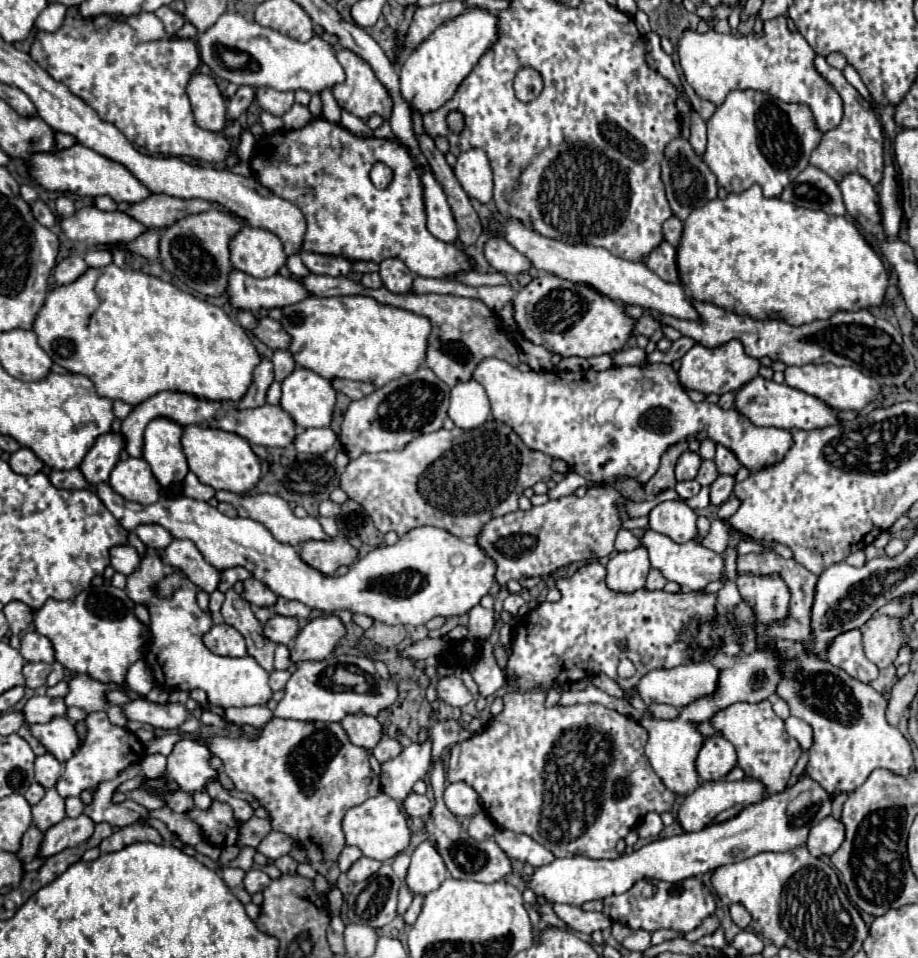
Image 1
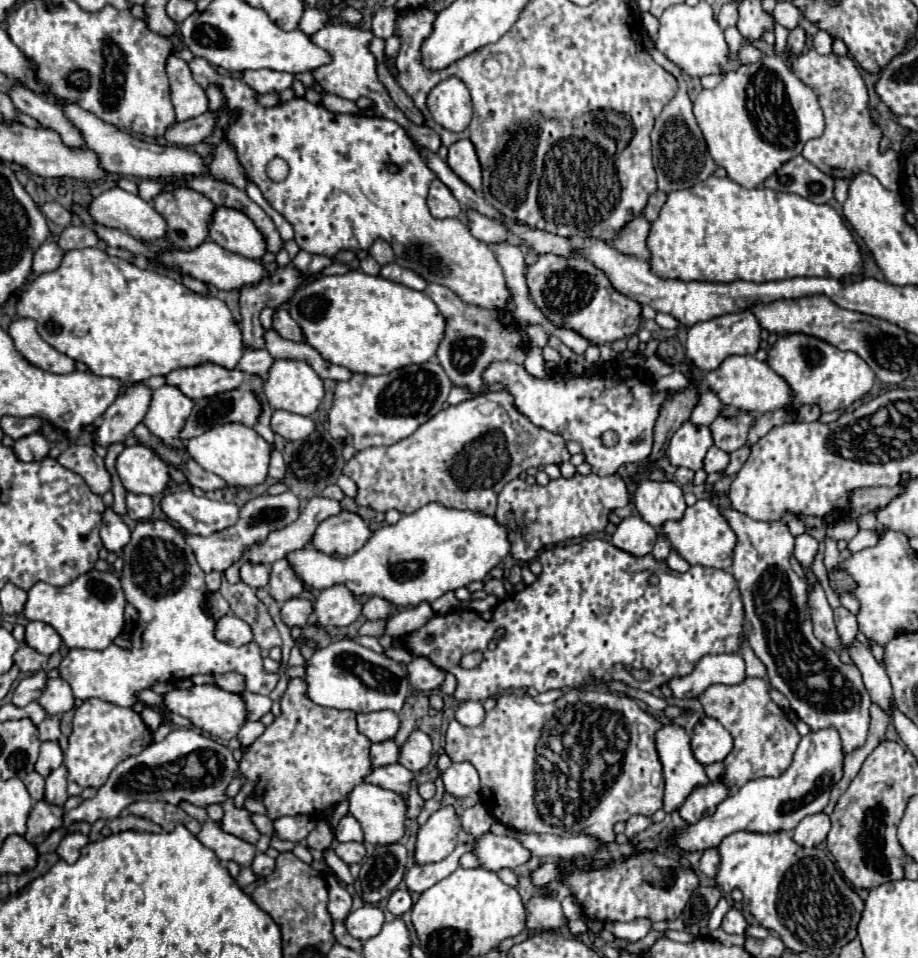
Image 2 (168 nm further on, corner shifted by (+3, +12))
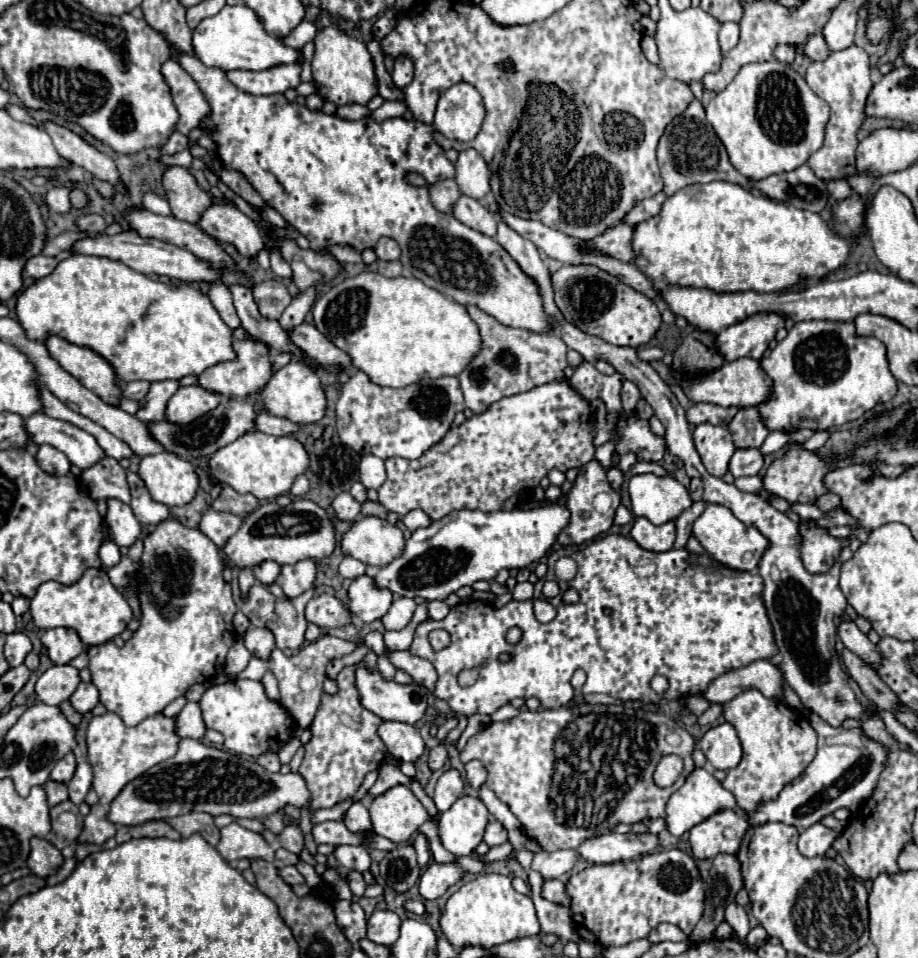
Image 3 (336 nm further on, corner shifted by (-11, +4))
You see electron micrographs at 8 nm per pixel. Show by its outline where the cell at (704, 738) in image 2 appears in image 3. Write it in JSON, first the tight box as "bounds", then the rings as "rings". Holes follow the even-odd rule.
{"bounds":[698,722,742,770],"rings":[[[724,722],[714,728],[710,728],[702,740],[698,742],[700,750],[704,752],[706,760],[718,768],[718,770],[730,770],[736,768],[740,758],[742,758],[742,748],[738,734],[732,724]]]}

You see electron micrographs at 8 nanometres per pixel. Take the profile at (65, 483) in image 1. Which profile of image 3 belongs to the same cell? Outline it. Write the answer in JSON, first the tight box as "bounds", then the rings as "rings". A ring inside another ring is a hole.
{"bounds":[80,458,130,502],"rings":[[[102,458],[98,464],[82,472],[80,486],[88,496],[94,500],[106,500],[106,498],[118,498],[122,502],[130,502],[130,490],[126,482],[126,470],[120,468],[118,460],[114,458]]]}

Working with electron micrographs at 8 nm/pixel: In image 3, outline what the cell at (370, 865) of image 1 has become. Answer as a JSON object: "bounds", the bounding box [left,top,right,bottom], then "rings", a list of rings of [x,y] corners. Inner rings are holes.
{"bounds":[332,844,370,872],"rings":[[[340,844],[340,846],[334,846],[332,856],[342,866],[346,866],[348,870],[364,872],[364,870],[370,868],[370,856],[368,856],[368,848],[366,846],[346,846],[346,844]]]}

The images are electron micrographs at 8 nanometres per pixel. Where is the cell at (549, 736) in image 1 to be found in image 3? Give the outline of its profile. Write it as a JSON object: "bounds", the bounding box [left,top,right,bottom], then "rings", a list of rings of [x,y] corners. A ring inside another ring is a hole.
{"bounds":[460,704,694,852],"rings":[[[594,704],[590,714],[580,714],[580,708],[568,706],[536,712],[522,708],[516,718],[506,722],[492,722],[476,736],[472,736],[462,748],[460,760],[482,760],[488,770],[486,784],[504,804],[508,804],[510,812],[522,822],[528,838],[536,840],[542,850],[552,852],[562,848],[578,848],[584,840],[614,830],[616,824],[634,824],[648,818],[664,818],[664,808],[670,794],[678,790],[684,784],[686,776],[694,770],[692,750],[694,738],[678,722],[662,712],[624,708],[622,704]],[[666,754],[684,756],[684,774],[674,786],[658,788],[652,782],[652,774],[658,760]]]}

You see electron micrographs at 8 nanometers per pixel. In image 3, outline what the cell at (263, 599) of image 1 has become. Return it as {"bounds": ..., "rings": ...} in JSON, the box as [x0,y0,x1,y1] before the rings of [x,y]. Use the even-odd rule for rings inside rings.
{"bounds":[254,560,280,586],"rings":[[[264,560],[264,564],[258,564],[258,566],[254,568],[254,576],[256,576],[260,582],[264,582],[266,586],[270,586],[272,582],[276,582],[278,574],[280,574],[280,566],[278,566],[276,562],[272,562],[272,560]]]}

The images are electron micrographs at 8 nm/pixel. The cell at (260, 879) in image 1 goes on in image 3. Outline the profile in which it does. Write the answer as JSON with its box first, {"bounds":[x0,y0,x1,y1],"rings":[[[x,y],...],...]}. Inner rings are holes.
{"bounds":[280,866,304,884],"rings":[[[282,866],[282,868],[280,868],[280,876],[282,876],[288,884],[304,884],[304,876],[296,870],[296,866]]]}

